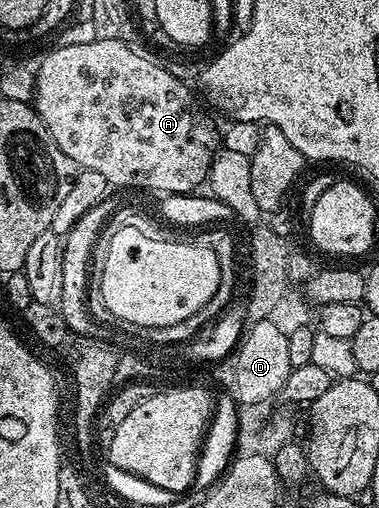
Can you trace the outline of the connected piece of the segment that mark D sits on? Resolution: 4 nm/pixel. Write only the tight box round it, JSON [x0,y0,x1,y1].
[232,319,293,405]

